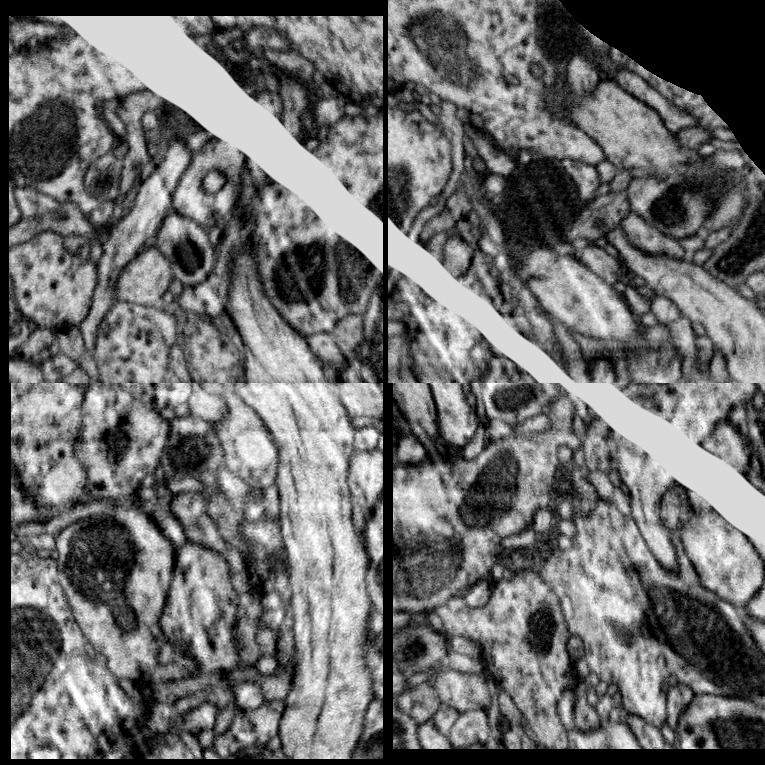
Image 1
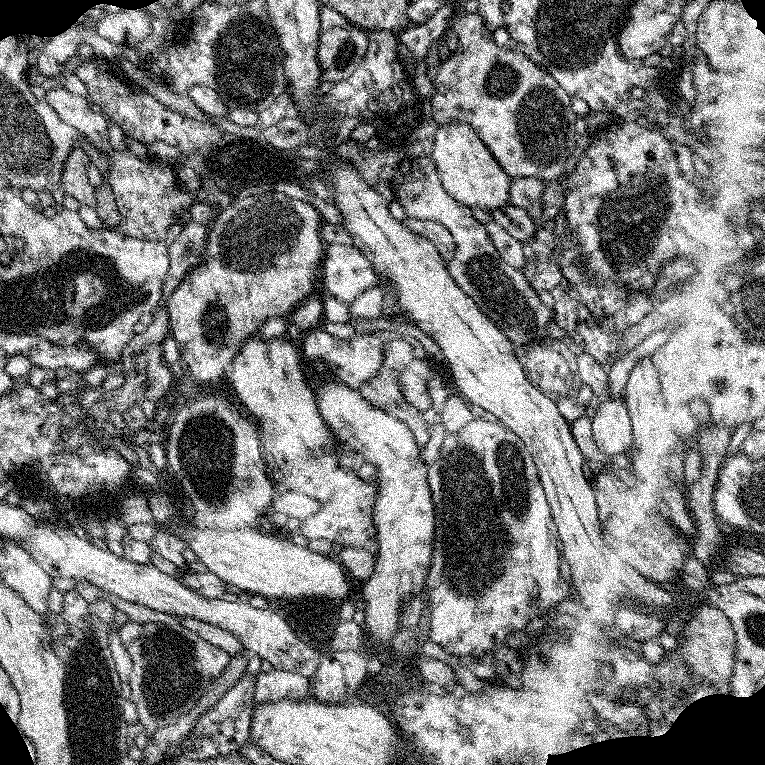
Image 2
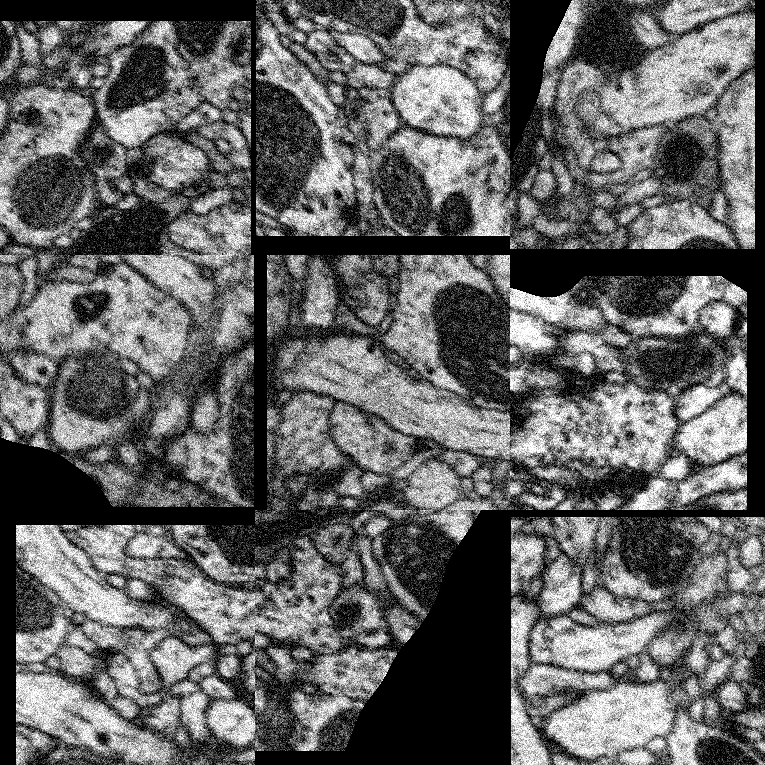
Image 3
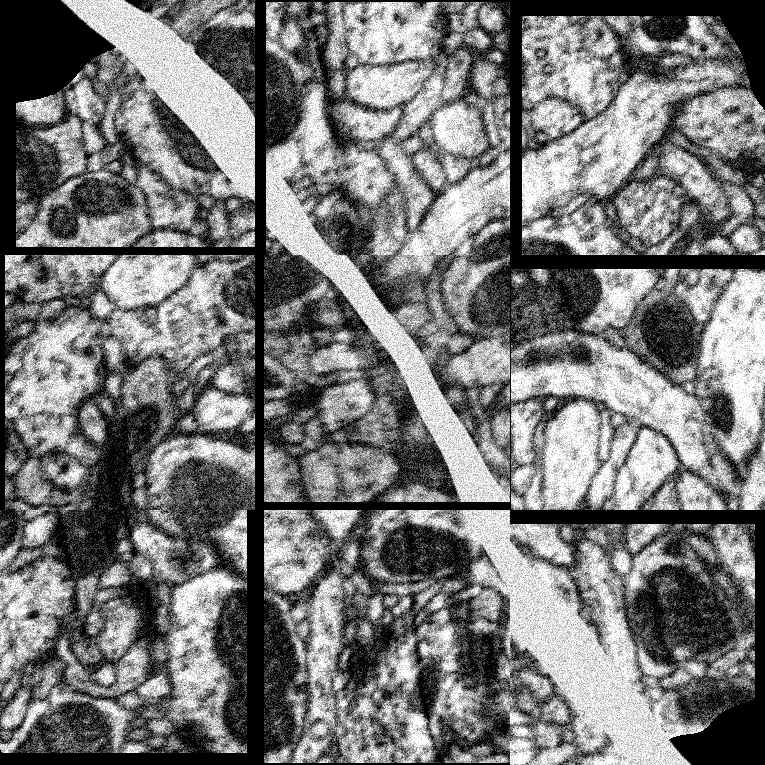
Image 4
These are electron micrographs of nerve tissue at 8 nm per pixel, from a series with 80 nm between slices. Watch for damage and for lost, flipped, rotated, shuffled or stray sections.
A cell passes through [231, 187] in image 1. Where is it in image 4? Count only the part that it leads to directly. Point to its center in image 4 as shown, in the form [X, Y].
[552, 120]

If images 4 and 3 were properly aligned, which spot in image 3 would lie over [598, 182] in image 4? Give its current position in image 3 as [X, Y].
[374, 357]

